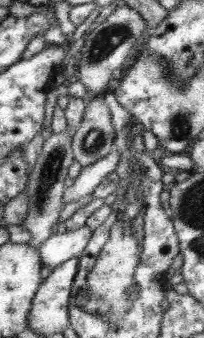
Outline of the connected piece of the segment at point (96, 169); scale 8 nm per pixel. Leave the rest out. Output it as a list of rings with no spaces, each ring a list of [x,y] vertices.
[[[113,149],[105,158],[102,157],[96,163],[83,167],[80,175],[74,179],[74,183],[64,189],[61,209],[67,203],[75,202],[86,197],[86,195],[94,193],[94,190],[102,183],[103,179],[116,171],[118,162],[120,162],[120,153],[118,153],[118,149]]]

